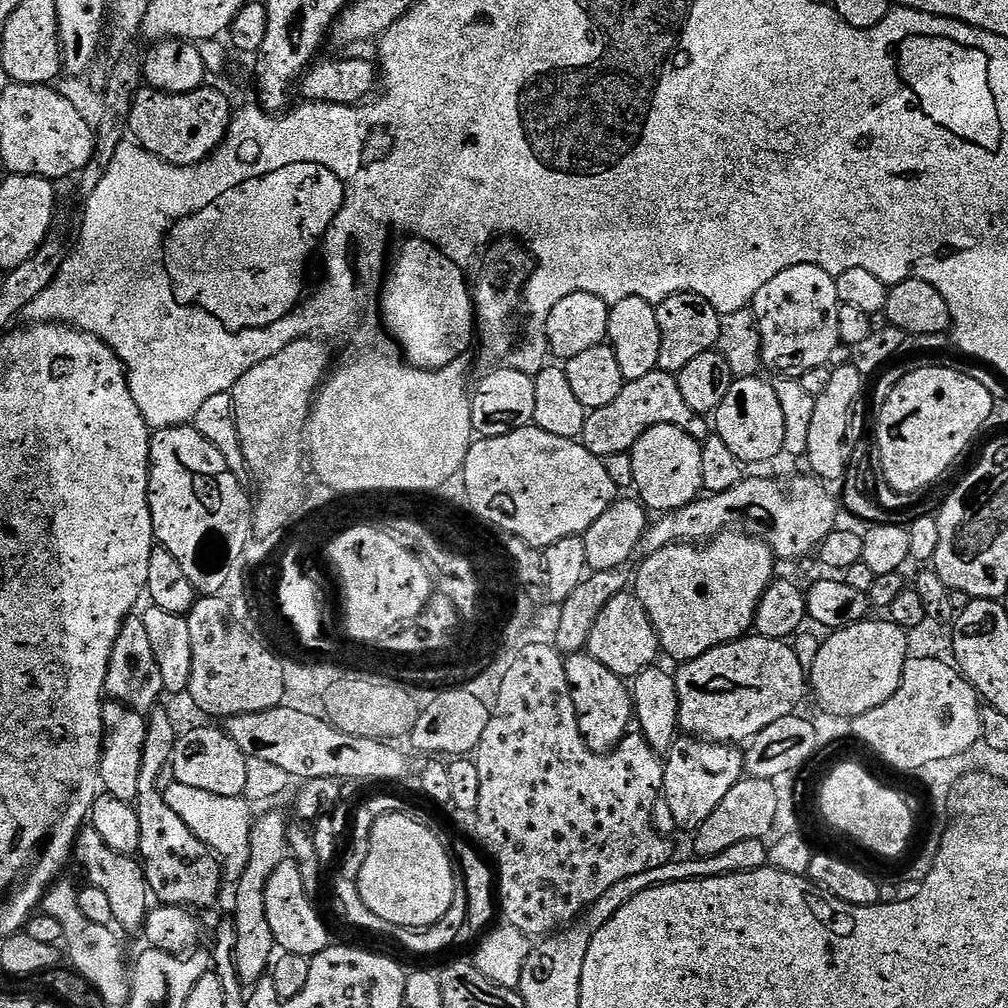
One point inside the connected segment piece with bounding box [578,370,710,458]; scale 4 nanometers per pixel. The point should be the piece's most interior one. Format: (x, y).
(655, 400)

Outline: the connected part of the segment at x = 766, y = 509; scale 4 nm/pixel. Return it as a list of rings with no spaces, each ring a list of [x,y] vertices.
[[[811,474],[789,480],[763,480],[749,475],[725,492],[701,495],[673,512],[657,515],[636,547],[635,559],[643,562],[658,550],[675,544],[701,545],[729,530],[743,530],[768,546],[777,561],[800,560],[819,549],[826,535],[838,526],[839,501]]]

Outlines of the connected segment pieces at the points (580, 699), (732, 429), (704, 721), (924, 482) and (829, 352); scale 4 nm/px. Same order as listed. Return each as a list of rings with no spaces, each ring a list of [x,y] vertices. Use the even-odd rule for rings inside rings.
[[[587,651],[571,653],[564,661],[564,673],[572,687],[574,710],[578,714],[578,726],[584,740],[593,752],[611,752],[624,741],[634,724],[632,693],[629,685],[614,674],[598,658]],[[625,684],[625,685],[624,685]]]
[[[759,375],[733,379],[730,391],[722,406],[714,414],[714,432],[726,442],[726,446],[741,464],[764,464],[785,451],[788,443],[786,414],[782,414],[782,402],[778,402],[775,383],[760,380]]]
[[[749,634],[739,640],[732,640],[728,644],[723,644],[717,648],[706,650],[706,654],[702,654],[693,660],[683,661],[679,665],[680,669],[675,669],[674,675],[676,685],[678,686],[678,706],[680,707],[680,728],[685,733],[693,736],[699,736],[705,740],[715,740],[718,744],[730,744],[733,746],[743,745],[745,742],[750,742],[761,732],[766,730],[766,726],[770,726],[774,722],[778,722],[782,718],[793,715],[797,711],[796,708],[804,700],[804,688],[806,692],[806,668],[798,660],[798,654],[795,653],[791,643],[782,640],[771,640],[765,636]]]
[[[920,368],[917,370],[917,372],[912,372],[909,374],[909,376],[904,376],[901,378],[900,381],[897,382],[896,385],[892,388],[892,393],[889,394],[888,397],[884,400],[884,405],[880,408],[880,421],[876,424],[876,440],[874,439],[875,447],[878,449],[878,455],[880,457],[880,467],[884,469],[884,477],[886,478],[886,482],[888,483],[889,489],[893,493],[896,492],[920,492],[923,490],[923,488],[928,488],[931,486],[932,483],[935,482],[936,479],[939,478],[940,475],[943,474],[944,471],[947,470],[948,467],[951,466],[952,463],[955,462],[956,459],[959,458],[960,455],[963,454],[964,451],[967,450],[968,447],[972,444],[972,439],[975,438],[976,435],[979,434],[980,431],[985,431],[988,419],[990,418],[990,410],[992,409],[992,395],[990,394],[990,390],[986,390],[986,386],[982,386],[982,382],[978,382],[973,378],[972,375],[970,375],[967,371],[965,372],[955,372],[952,368]]]
[[[813,264],[790,266],[758,290],[750,305],[760,332],[760,363],[781,377],[796,378],[799,372],[820,368],[841,347],[838,338],[838,298],[836,277]]]

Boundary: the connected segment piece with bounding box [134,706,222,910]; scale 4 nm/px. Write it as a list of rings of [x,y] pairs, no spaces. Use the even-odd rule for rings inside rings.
[[[164,706],[157,707],[147,717],[146,746],[142,750],[142,771],[138,778],[138,794],[135,798],[138,820],[142,822],[142,846],[138,859],[144,866],[148,891],[161,905],[175,904],[189,910],[208,908],[220,896],[222,869],[216,855],[166,806],[160,771],[172,763],[172,751],[176,745],[178,727]]]

